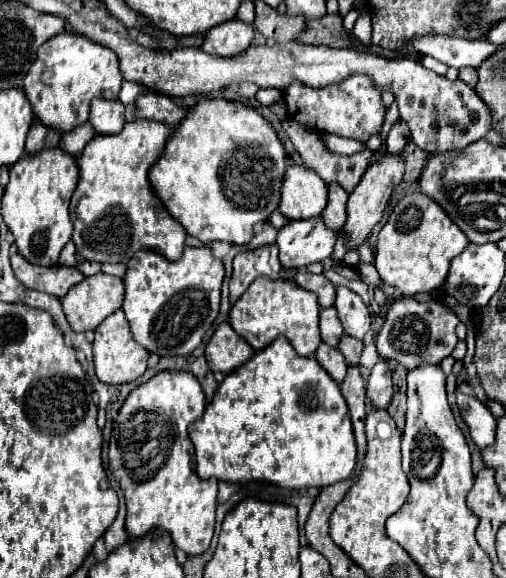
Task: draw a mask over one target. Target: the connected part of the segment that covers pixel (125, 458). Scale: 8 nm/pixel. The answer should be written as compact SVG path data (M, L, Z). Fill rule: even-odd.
M167 370L155 374L141 386L137 386L123 402L117 418L113 422L113 434L109 442L109 470L119 482L125 502L127 502L127 520L125 530L129 536L145 536L151 528L159 526L167 530L173 538L173 544L185 550L189 556L203 554L209 548L213 528L215 528L215 508L217 508L217 478L201 480L193 468L193 446L187 438L187 428L195 422L205 410L205 394L199 382L191 374L175 374Z

